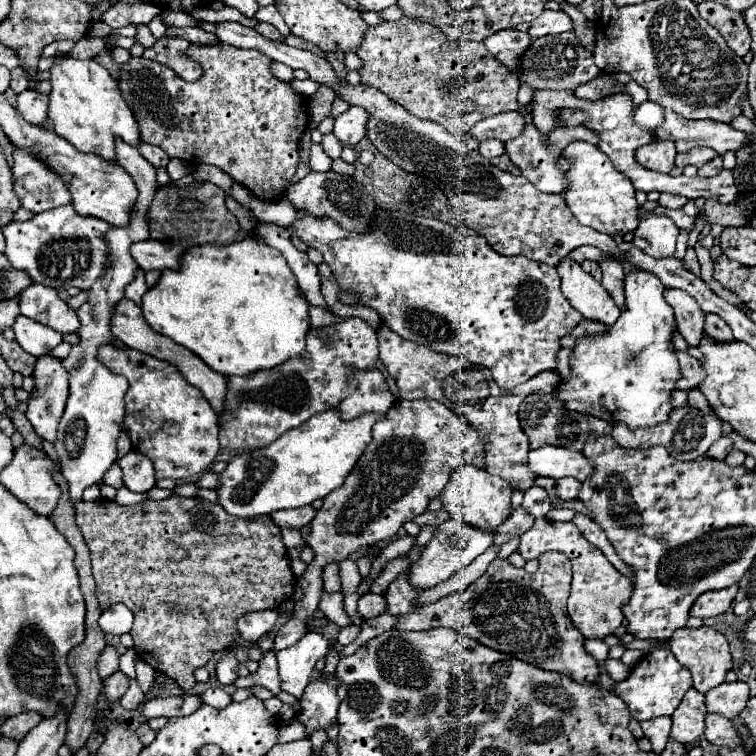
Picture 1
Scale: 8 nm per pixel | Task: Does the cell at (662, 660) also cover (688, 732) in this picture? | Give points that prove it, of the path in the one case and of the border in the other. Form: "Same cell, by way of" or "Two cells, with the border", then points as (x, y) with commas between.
Two cells, with the border (671, 716), (674, 713), (674, 710), (676, 710), (676, 708), (680, 705), (680, 702), (682, 702), (683, 697), (693, 687)

